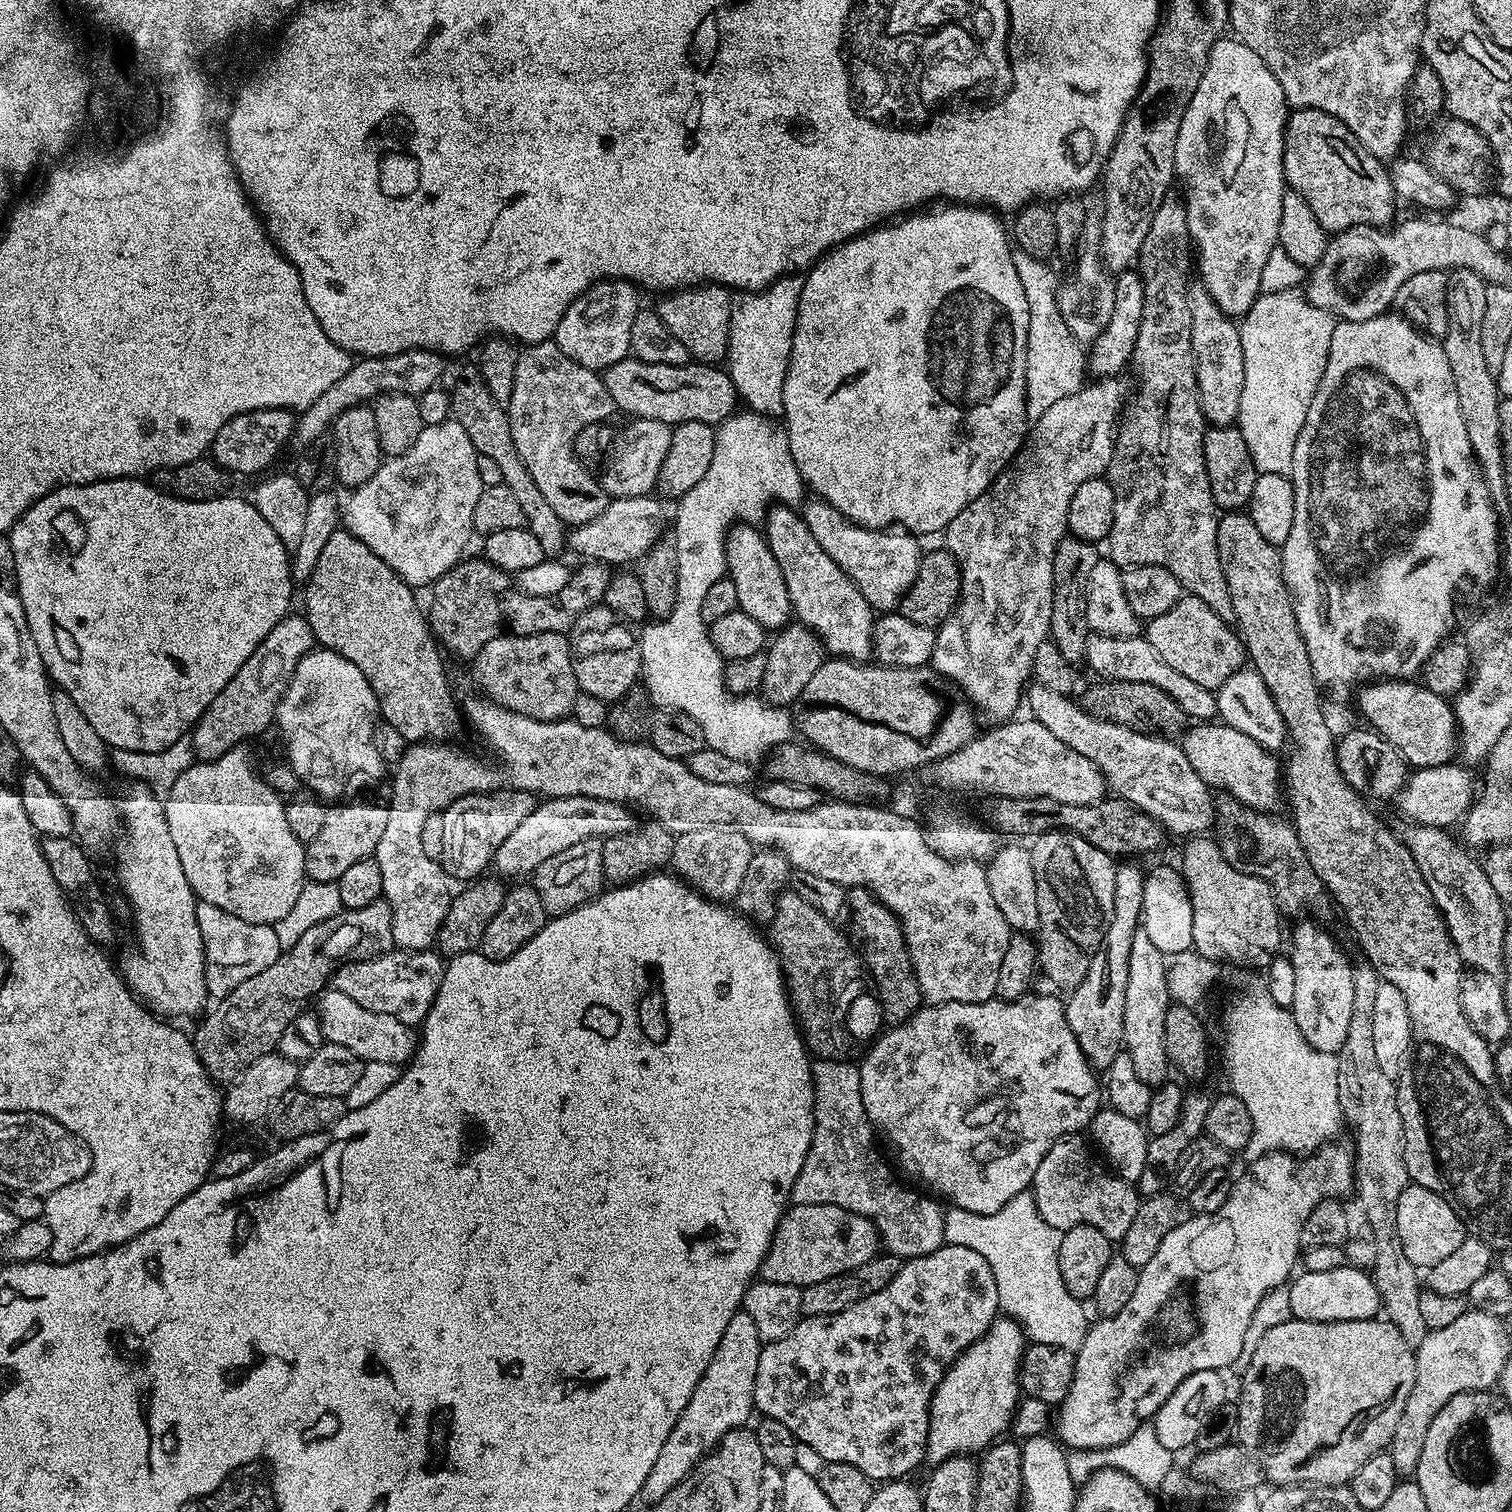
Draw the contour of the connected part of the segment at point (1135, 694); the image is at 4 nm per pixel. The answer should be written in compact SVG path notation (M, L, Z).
M1110 680L1096 683L1100 684L1086 689L1084 700L1082 699L1083 707L1087 708L1094 718L1109 720L1118 726L1126 726L1147 736L1176 738L1185 731L1185 714L1178 706L1178 702L1174 702L1174 698L1166 694L1166 690L1158 690L1158 686L1150 686L1146 682Z

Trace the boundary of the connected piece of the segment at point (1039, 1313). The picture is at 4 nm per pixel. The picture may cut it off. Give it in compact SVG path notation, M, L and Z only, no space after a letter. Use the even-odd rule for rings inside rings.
M1031 1191L1020 1192L994 1214L974 1214L949 1207L944 1214L944 1243L970 1246L990 1262L994 1286L998 1286L1000 1312L1020 1325L1034 1344L1049 1344L1075 1352L1082 1346L1090 1327L1085 1305L1074 1299L1062 1282L1058 1268L1061 1229L1050 1226L1038 1214Z

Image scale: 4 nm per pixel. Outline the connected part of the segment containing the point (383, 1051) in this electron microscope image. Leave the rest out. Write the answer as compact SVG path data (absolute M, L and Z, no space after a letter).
M335 990L319 993L319 1000L320 1029L323 1030L327 1043L346 1046L346 1050L350 1050L365 1062L394 1062L404 1066L416 1055L418 1032L413 1025L398 1022L398 1018L390 1014L374 1014L374 1010L358 1006L358 1002L353 1002L346 998L346 994Z

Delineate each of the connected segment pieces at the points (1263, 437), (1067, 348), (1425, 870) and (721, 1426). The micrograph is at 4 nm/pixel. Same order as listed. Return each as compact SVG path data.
M1295 288L1282 290L1278 294L1262 294L1239 321L1244 359L1244 385L1238 427L1242 438L1246 438L1246 446L1250 450L1250 458L1254 458L1257 473L1265 472L1279 476L1288 476L1291 473L1294 446L1298 442L1298 434L1302 434L1310 402L1326 370L1330 338L1337 323L1337 317L1314 306L1303 291Z
M1016 250L1013 251L1012 257L1014 258L1014 270L1018 270L1018 279L1022 281L1022 290L1026 290L1026 306L1030 310L1030 326L1028 327L1028 337L1026 338L1026 374L1024 381L1026 382L1026 414L1029 421L1035 422L1038 418L1042 418L1042 414L1046 414L1046 410L1050 410L1050 406L1055 406L1061 398L1067 398L1069 394L1074 394L1079 388L1084 387L1086 383L1086 352L1082 347L1081 341L1076 340L1070 334L1070 326L1066 326L1066 322L1062 318L1062 310L1058 310L1058 298L1056 293L1059 292L1062 283L1061 277L1056 277L1056 272L1051 268L1051 263L1048 260L1039 260L1030 254Z
M1411 822L1403 826L1404 829L1399 829L1399 838L1410 850L1414 862L1418 862L1418 870L1434 898L1437 910L1444 915L1460 959L1469 969L1499 977L1504 966L1506 909L1498 894L1494 894L1494 886L1490 886L1490 878L1486 878L1483 863L1477 857L1475 860L1471 856L1473 853L1457 837L1456 841L1451 836L1451 831Z
M742 1310L736 1312L734 1318L730 1318L730 1326L726 1326L726 1334L722 1334L722 1342L718 1342L718 1350L714 1350L714 1358L710 1358L710 1366L706 1366L706 1374L702 1374L698 1386L694 1386L694 1394L690 1394L690 1402L686 1402L686 1410L682 1410L678 1422L674 1422L674 1430L670 1430L670 1438L666 1438L666 1446L662 1446L658 1454L658 1462L654 1462L650 1474L646 1474L646 1482L642 1482L639 1499L645 1500L645 1505L656 1504L670 1490L674 1490L674 1486L678 1486L678 1482L682 1482L689 1476L696 1465L719 1444L720 1439L727 1432L745 1427L749 1423L748 1415L753 1415L754 1412L752 1399L761 1347L758 1329L754 1327L750 1314Z

